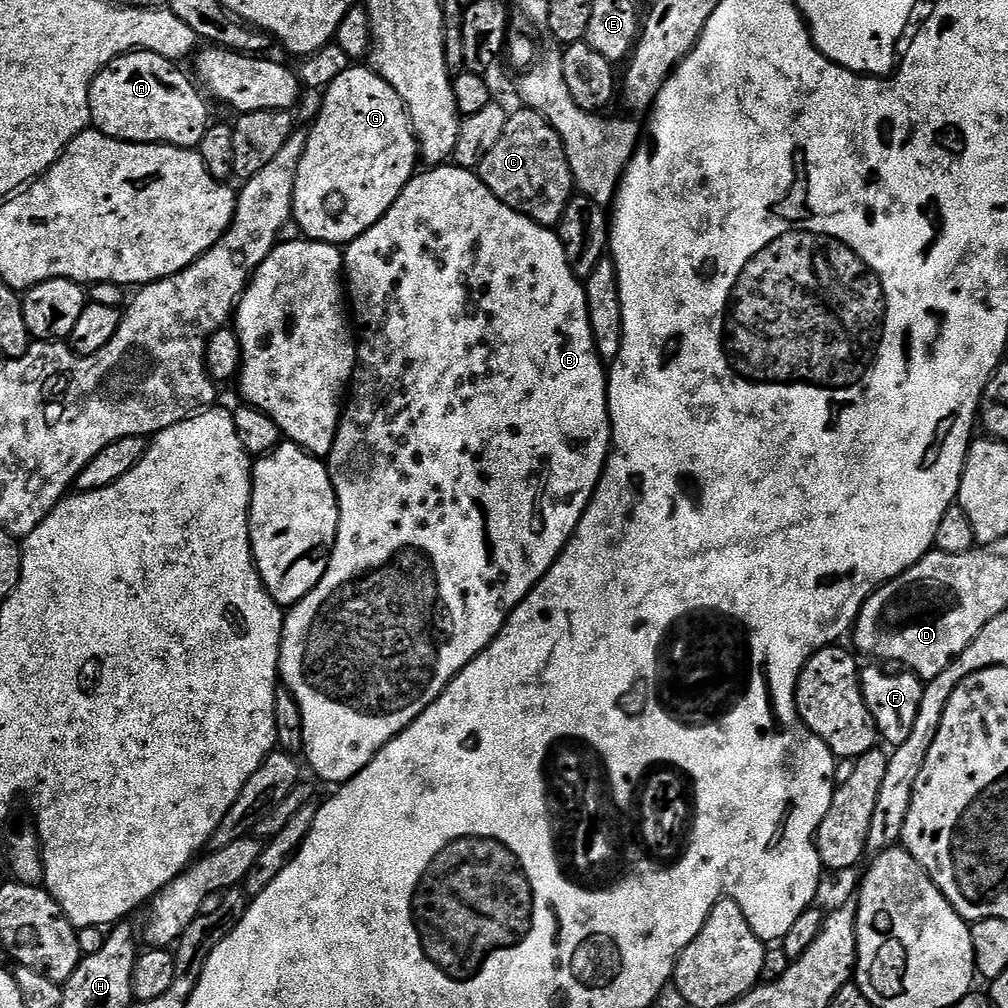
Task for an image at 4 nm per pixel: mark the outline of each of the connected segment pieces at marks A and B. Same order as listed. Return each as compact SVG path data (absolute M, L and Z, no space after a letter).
M143 51L128 52L117 60L111 60L96 75L90 86L88 109L92 112L92 124L105 136L119 138L125 142L155 142L173 144L175 148L195 149L202 142L202 134L206 134L210 123L209 101L202 95L193 77L189 73L188 77L180 67L179 63L160 57L156 53Z
M432 166L427 170L417 171L412 181L398 194L394 206L386 210L386 214L374 227L366 230L358 239L347 245L343 253L344 272L346 273L346 296L350 301L350 312L354 317L355 327L358 329L358 343L356 345L356 371L352 377L350 391L346 396L346 407L340 414L340 425L334 438L334 446L326 457L328 473L332 479L332 485L336 491L336 501L340 504L340 517L338 518L338 538L334 542L334 550L330 562L326 566L326 574L322 574L322 582L306 594L296 604L287 609L284 617L284 633L280 643L279 679L283 687L294 694L298 706L302 710L302 730L304 731L304 747L302 756L308 759L308 764L331 786L344 784L350 778L354 778L367 764L376 757L381 748L400 733L403 728L410 726L444 693L446 685L464 669L502 630L502 626L508 621L508 616L522 603L528 592L541 578L548 573L550 566L560 557L560 552L568 544L568 539L576 532L578 522L598 486L600 476L604 473L604 463L608 460L608 453L612 446L612 419L608 416L608 378L606 375L605 361L601 360L596 352L594 334L590 330L590 318L586 306L586 294L581 277L576 276L570 270L566 262L566 254L562 250L562 242L559 235L551 228L544 228L534 223L530 218L518 214L510 206L506 206L480 181L475 171L459 166Z

